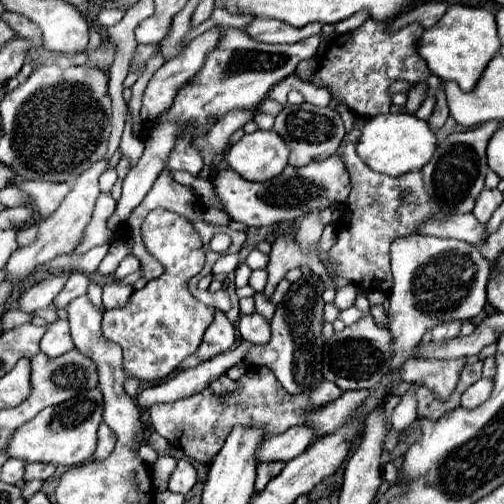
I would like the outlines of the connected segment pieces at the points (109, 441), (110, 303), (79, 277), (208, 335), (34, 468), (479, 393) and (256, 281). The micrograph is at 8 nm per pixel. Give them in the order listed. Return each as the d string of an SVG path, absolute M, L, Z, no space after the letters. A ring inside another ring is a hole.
M102 423L98 429L98 447L96 447L94 459L106 459L112 453L114 443L116 443L114 431L110 427L106 427L106 423Z
M116 281L104 285L104 307L106 309L126 307L130 293L132 293L130 285L118 285Z
M78 271L72 273L70 279L66 281L64 289L54 297L54 307L56 309L66 309L72 299L76 299L76 297L86 293L88 285L90 285L90 279L84 273L78 273Z
M216 309L214 321L206 329L204 339L202 339L202 343L200 343L200 347L198 347L198 351L194 355L198 359L202 359L202 361L212 359L218 353L228 351L234 345L234 341L236 341L236 329L234 329L234 325L226 319L226 315L222 311Z
M28 463L26 465L26 475L24 475L24 481L32 481L32 479L50 479L52 473L56 471L56 465L54 463Z
M480 379L480 381L476 381L474 385L470 385L470 387L464 391L464 395L462 395L462 407L464 407L464 409L474 409L474 407L478 407L480 403L484 403L484 401L488 399L490 391L492 391L492 381L490 381L490 379Z
M262 269L262 271L252 271L250 287L252 287L254 291L264 291L266 281L268 281L268 271L266 271L266 269Z

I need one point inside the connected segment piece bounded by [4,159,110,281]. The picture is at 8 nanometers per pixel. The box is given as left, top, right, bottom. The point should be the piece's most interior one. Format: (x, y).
(60, 234)

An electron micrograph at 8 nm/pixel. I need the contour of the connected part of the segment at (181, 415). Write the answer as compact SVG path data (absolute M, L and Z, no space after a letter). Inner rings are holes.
M250 367L246 375L238 379L238 383L242 387L234 395L228 395L228 397L214 397L210 389L204 389L196 395L190 395L190 397L172 401L172 403L152 405L148 409L150 423L162 437L168 439L170 445L182 449L184 455L200 463L210 463L214 455L222 449L224 439L234 425L250 425L250 423L262 425L266 427L268 437L272 437L272 435L286 431L292 425L306 423L308 411L324 407L342 395L342 391L330 381L324 381L312 393L290 395L272 375L272 371L266 367Z

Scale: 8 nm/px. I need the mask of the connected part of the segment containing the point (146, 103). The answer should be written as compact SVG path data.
M212 27L210 31L202 33L202 35L196 37L194 41L190 41L190 45L182 51L182 55L178 55L178 57L172 59L172 61L166 61L166 63L152 75L152 79L148 81L146 91L144 91L144 95L142 95L142 111L140 111L140 119L142 119L144 123L156 119L160 113L164 113L168 107L172 107L174 97L176 97L176 91L178 91L184 83L188 83L188 81L198 73L198 69L202 67L202 63L204 63L204 59L206 59L206 53L216 45L218 37L220 37L218 27Z

